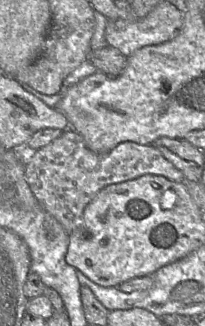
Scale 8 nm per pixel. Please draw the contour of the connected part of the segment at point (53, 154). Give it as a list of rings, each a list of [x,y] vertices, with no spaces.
[[[63,130],[60,137],[46,146],[27,153],[25,177],[41,207],[64,227],[68,235],[82,225],[86,206],[106,186],[151,174],[183,182],[184,174],[152,145],[122,142],[105,154],[89,150],[80,134]]]

